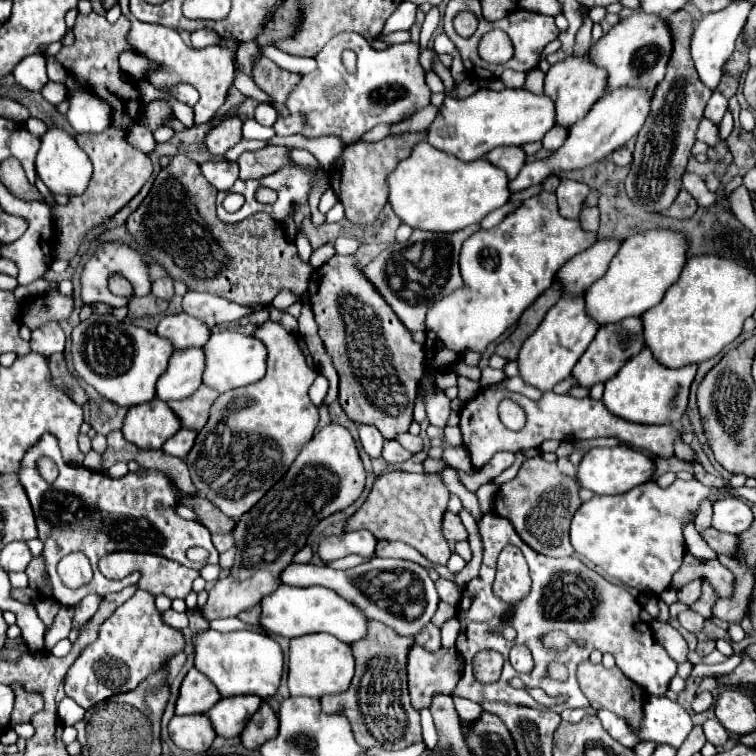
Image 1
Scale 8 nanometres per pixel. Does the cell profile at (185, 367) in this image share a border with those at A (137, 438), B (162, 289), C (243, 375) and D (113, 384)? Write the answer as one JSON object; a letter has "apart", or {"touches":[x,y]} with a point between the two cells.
{"A":{"touches":[160,399]},"B":"apart","C":{"touches":[204,365]},"D":{"touches":[162,374]}}

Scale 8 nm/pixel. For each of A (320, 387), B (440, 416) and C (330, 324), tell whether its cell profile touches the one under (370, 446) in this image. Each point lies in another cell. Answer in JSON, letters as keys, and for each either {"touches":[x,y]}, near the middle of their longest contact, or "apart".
{"A":"apart","B":"apart","C":{"touches":[372,425]}}

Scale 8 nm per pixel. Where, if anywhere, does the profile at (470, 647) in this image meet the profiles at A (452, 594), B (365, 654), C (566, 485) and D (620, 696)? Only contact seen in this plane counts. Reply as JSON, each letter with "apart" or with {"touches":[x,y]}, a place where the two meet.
{"A":{"touches":[460,598]},"B":"apart","C":{"touches":[525,542]},"D":{"touches":[579,687]}}

